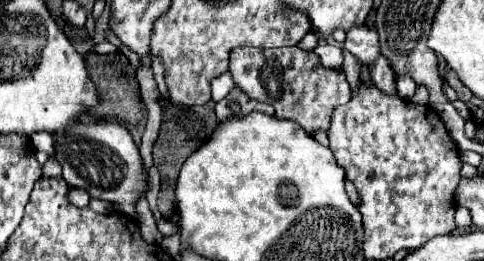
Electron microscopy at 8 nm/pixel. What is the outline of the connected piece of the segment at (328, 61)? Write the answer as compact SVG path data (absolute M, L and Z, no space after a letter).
M325 44L325 46L317 46L315 48L315 54L321 58L323 66L325 68L333 68L333 70L343 70L343 50L337 48L337 46L331 46L331 44Z

